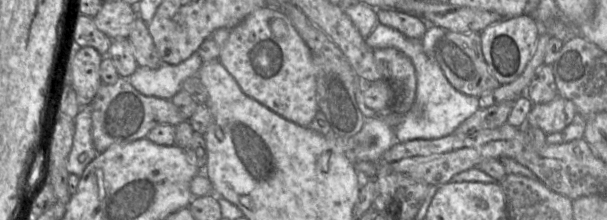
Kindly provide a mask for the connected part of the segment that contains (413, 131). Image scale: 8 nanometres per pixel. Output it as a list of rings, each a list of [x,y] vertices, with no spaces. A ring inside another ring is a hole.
[[[378,23],[365,39],[367,45],[374,49],[395,48],[404,53],[413,63],[416,77],[416,99],[407,113],[396,110],[376,112],[369,107],[360,109],[365,116],[362,129],[350,137],[350,155],[355,164],[368,162],[377,164],[382,155],[397,142],[414,139],[438,139],[452,134],[456,128],[479,107],[479,98],[466,95],[456,90],[447,80],[442,69],[434,59],[434,50],[438,40],[448,31],[438,26],[428,26],[422,40],[412,40],[399,31]]]

